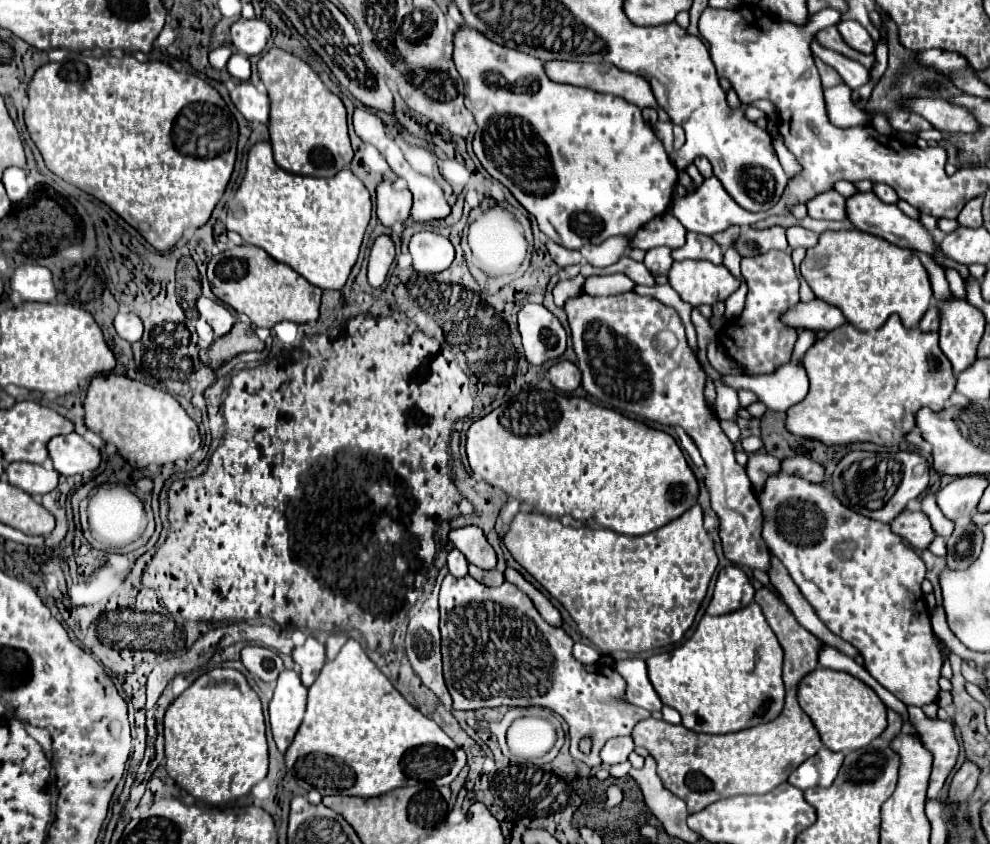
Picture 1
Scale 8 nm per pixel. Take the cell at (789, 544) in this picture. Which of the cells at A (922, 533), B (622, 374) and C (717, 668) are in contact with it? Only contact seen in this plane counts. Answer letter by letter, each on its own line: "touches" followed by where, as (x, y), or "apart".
A: touches (901, 537)
B: touches (761, 525)
C: apart

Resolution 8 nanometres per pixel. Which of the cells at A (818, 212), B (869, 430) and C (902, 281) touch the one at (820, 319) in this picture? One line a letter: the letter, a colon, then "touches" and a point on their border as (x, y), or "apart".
A: apart
B: touches (835, 327)
C: touches (833, 305)

